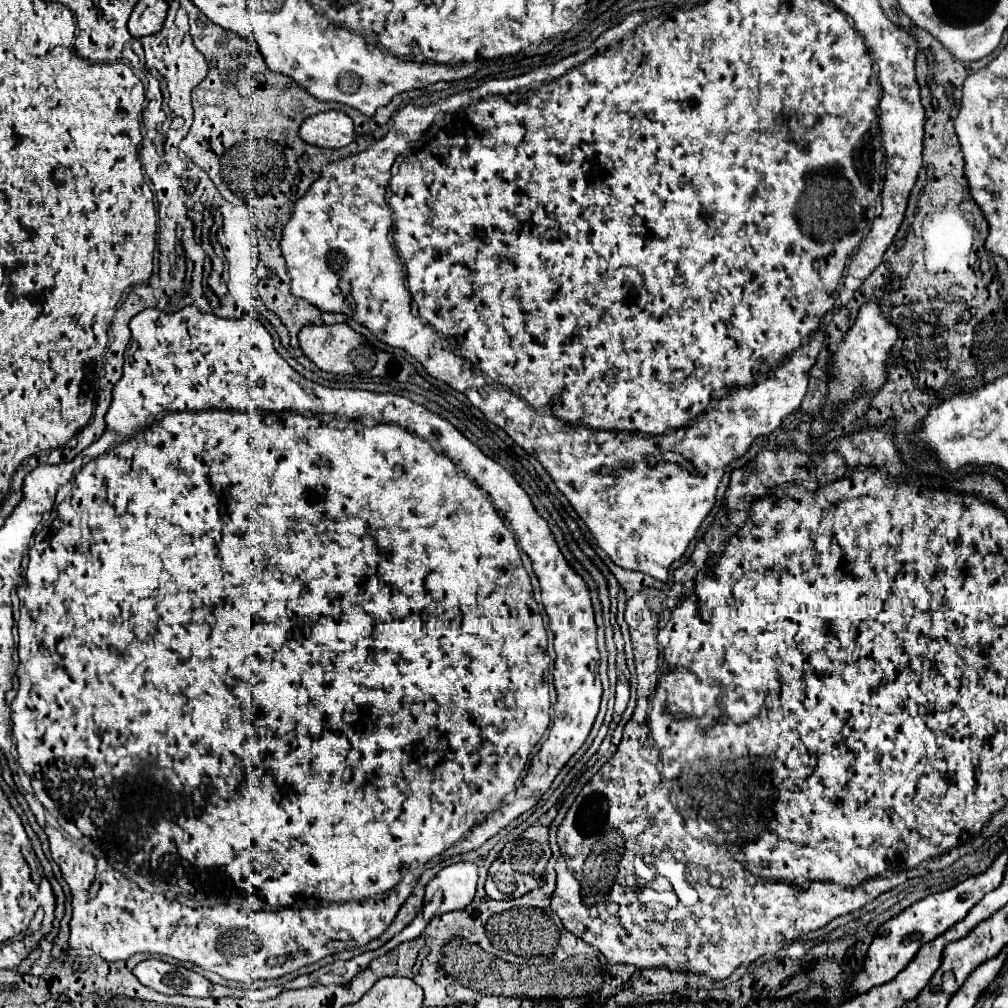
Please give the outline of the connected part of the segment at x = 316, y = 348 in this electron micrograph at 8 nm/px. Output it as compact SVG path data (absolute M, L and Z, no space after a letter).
M336 323L328 327L302 327L298 339L300 339L300 349L304 351L304 355L312 363L316 363L322 371L328 371L328 373L340 373L340 375L366 373L366 371L372 371L378 363L376 349L346 323L344 325Z

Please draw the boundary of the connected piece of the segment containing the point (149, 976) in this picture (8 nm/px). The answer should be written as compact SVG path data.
M146 959L132 971L138 981L164 995L188 997L246 997L244 989L230 989L210 983L206 977L162 959Z

